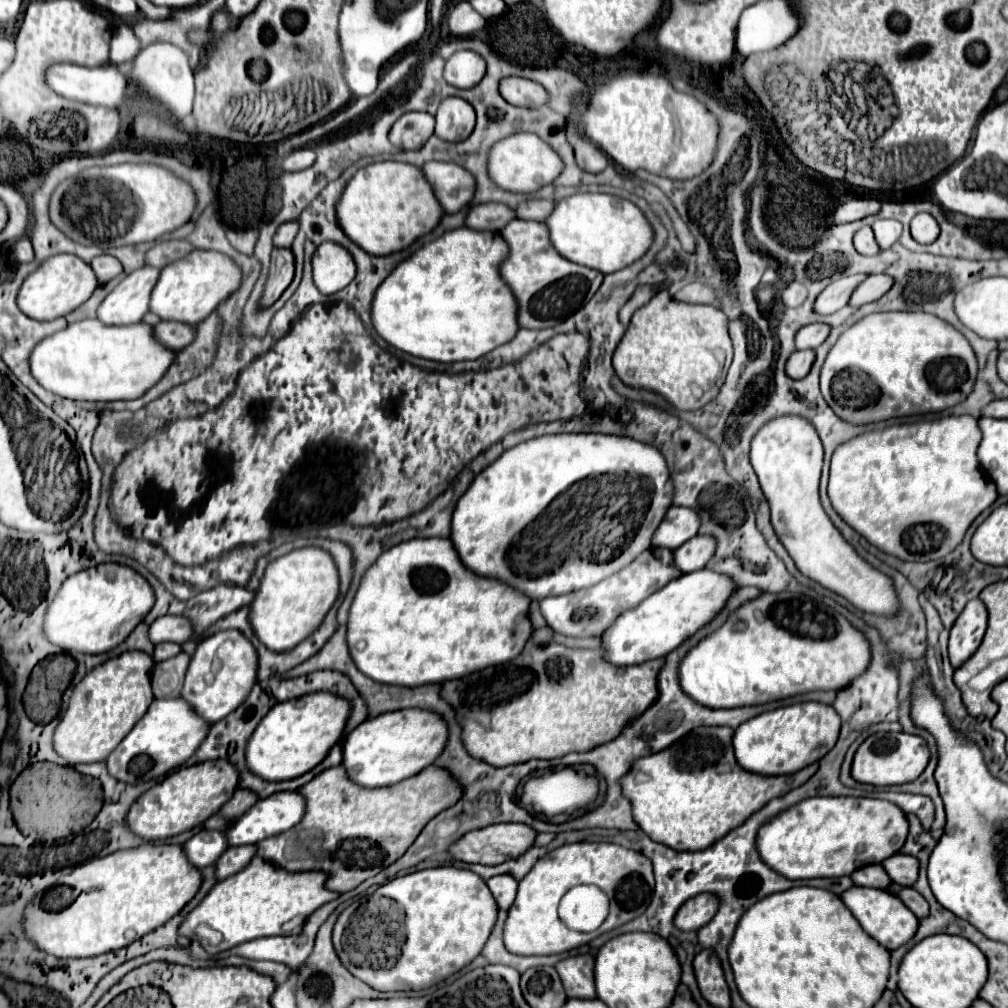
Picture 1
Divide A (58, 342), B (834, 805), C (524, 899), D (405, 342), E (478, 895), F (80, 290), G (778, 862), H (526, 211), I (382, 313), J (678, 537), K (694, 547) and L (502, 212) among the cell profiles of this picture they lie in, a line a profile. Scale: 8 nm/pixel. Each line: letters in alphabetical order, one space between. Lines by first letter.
A
B G
C
D I
E
F
H
J
K
L

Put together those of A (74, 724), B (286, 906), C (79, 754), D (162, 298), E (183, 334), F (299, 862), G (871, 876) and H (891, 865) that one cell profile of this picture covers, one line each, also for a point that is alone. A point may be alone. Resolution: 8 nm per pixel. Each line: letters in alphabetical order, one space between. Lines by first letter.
A C
B
D
E
F
G
H

